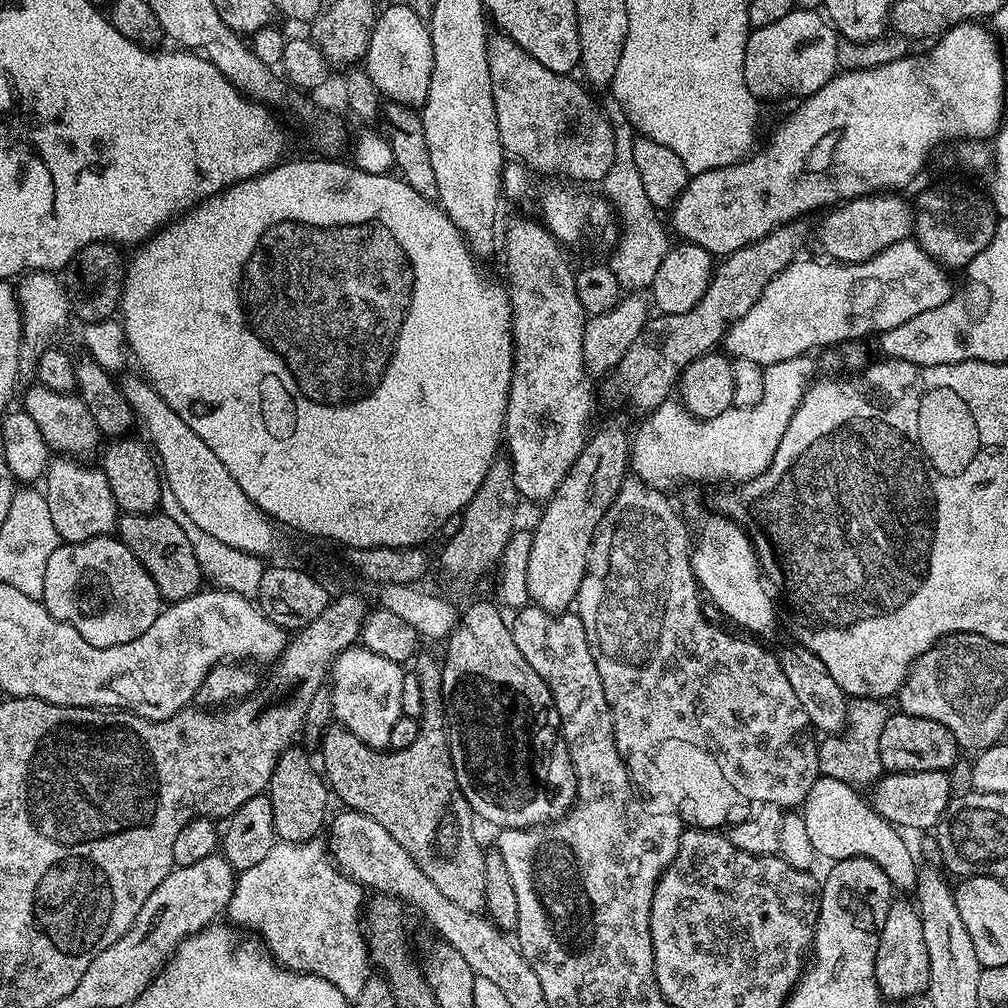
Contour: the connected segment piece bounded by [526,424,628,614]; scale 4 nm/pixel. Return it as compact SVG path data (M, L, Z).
M608 424L605 428L597 427L588 437L588 443L584 445L582 454L574 462L572 469L562 478L558 490L543 505L544 513L540 516L536 528L532 532L533 545L530 546L529 562L526 567L526 590L528 599L533 605L547 612L567 612L576 603L576 595L584 577L590 571L588 555L594 552L596 531L606 514L606 510L614 502L614 498L620 492L622 482L626 478L624 472L628 468L628 432L619 428L616 424Z

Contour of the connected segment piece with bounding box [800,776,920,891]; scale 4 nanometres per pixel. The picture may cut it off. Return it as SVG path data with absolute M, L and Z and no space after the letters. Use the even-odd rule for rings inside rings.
M821 776L816 779L800 805L810 843L819 857L826 857L830 862L856 856L868 857L883 870L893 889L913 889L920 866L903 838L905 835L882 818L861 796L857 789L836 778Z

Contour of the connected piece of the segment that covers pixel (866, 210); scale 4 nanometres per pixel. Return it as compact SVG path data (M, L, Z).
M892 192L859 196L825 211L824 221L820 224L820 244L825 252L823 255L841 264L857 264L909 239L913 235L913 205L909 202L907 204L900 196L903 195Z

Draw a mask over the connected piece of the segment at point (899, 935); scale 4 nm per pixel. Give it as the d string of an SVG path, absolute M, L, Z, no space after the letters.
M915 903L888 906L886 922L878 938L878 952L874 958L874 974L881 996L892 1002L909 1000L912 996L923 996L928 991L930 958L926 954L926 942L922 939L922 922Z

